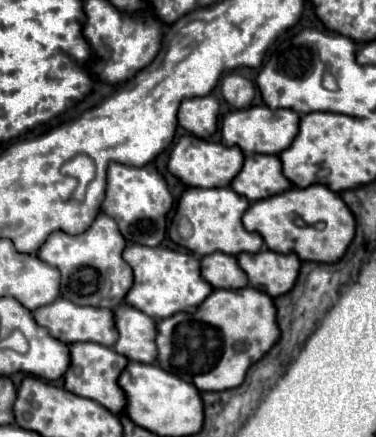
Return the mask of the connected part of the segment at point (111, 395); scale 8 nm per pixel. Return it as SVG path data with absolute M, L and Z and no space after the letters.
M82 342L70 346L70 366L64 374L64 388L76 396L84 396L90 400L96 400L104 408L108 408L112 414L118 414L124 410L124 392L120 392L120 386L116 384L116 378L128 364L128 358L114 352L114 348L96 344L96 342Z

